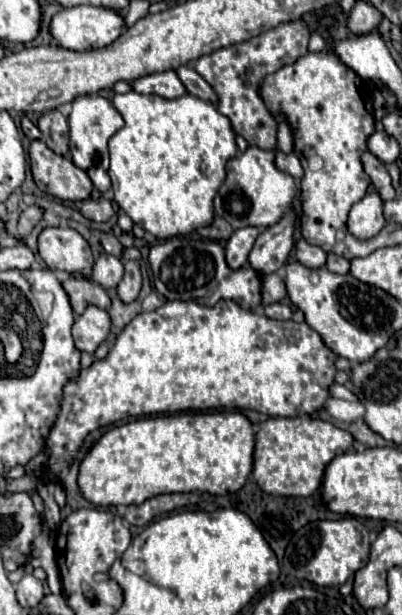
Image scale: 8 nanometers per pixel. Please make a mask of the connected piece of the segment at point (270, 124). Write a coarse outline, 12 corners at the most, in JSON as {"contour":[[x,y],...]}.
{"contour":[[304,20],[196,62],[218,112],[250,146],[274,150],[266,74],[308,52]]}

